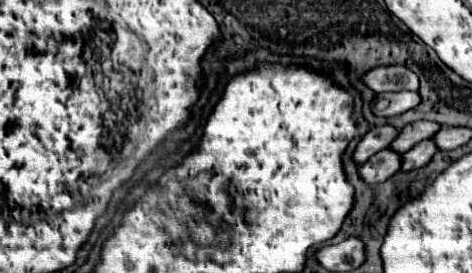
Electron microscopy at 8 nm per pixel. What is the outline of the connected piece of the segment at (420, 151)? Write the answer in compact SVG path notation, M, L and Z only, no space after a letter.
M424 140L424 142L416 144L414 148L410 148L408 152L402 154L402 166L400 166L400 170L408 172L408 170L414 170L414 168L420 168L420 166L428 164L436 150L438 148L430 140Z

